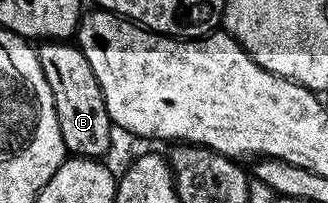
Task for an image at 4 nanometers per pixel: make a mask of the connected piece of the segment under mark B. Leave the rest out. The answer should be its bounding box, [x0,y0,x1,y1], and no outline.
[37,40,113,158]

